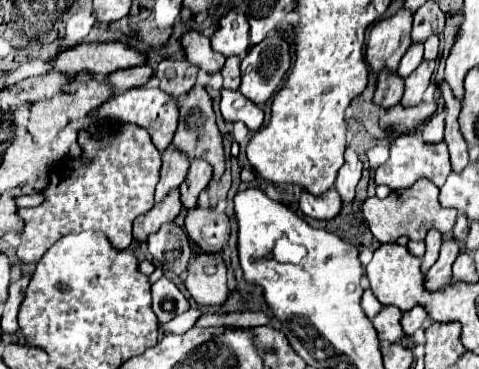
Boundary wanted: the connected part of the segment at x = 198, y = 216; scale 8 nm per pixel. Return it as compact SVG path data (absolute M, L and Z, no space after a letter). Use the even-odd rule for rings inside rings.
M196 208L188 212L184 228L188 232L188 238L202 250L216 254L220 252L230 236L230 226L228 226L228 216L218 214L208 208Z

